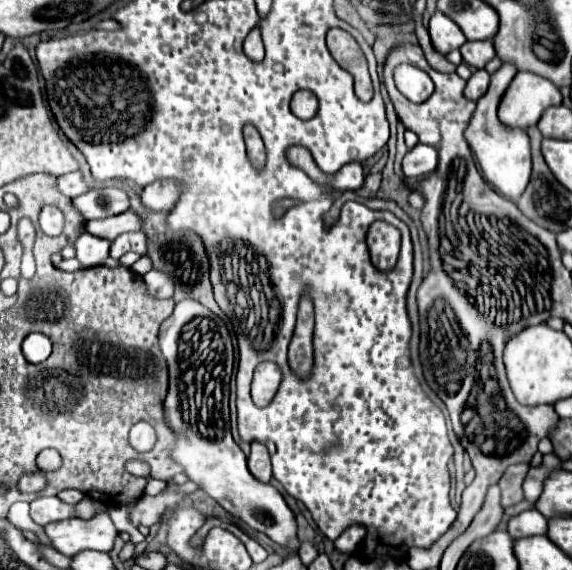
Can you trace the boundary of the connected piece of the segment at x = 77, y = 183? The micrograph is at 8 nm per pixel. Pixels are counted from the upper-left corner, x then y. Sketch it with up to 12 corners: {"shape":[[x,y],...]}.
{"shape":[[79,171],[61,175],[57,189],[75,199],[89,191]]}

